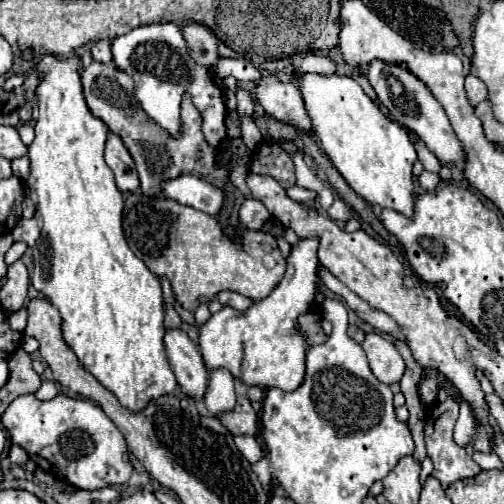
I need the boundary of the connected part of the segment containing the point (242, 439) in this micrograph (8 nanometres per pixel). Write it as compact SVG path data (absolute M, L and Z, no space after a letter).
M232 435L236 447L240 449L240 453L250 461L256 463L262 457L262 449L258 445L258 441L252 435Z

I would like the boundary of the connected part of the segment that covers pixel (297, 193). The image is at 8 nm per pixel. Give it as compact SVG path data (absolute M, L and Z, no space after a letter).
M292 187L292 189L288 189L288 195L290 195L292 199L296 199L296 201L312 201L312 199L318 197L316 191L302 189L302 187Z

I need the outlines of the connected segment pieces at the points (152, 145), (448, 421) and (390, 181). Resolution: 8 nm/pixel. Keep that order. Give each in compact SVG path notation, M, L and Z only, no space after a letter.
M92 61L92 65L88 65L82 71L82 87L84 87L84 97L86 103L90 107L90 111L102 119L108 129L122 137L126 149L130 151L138 175L140 175L140 187L142 193L148 197L160 195L160 183L168 181L168 179L176 179L182 173L194 173L196 177L216 185L216 187L224 187L226 179L228 179L228 169L224 169L218 161L216 161L216 151L214 147L204 139L200 125L202 125L202 117L196 111L196 107L192 105L192 97L184 95L182 105L180 105L180 123L182 123L182 137L172 139L172 135L168 135L168 131L160 131L160 127L156 127L156 123L152 123L152 119L148 119L148 115L144 115L144 111L140 111L140 103L136 103L134 97L134 79L120 71L114 65L104 65L98 61Z
M448 397L444 403L438 403L432 409L432 413L426 421L426 449L428 449L428 457L434 463L432 475L442 483L444 489L448 489L448 485L452 485L458 479L468 479L468 477L474 477L480 473L480 467L474 463L474 459L468 457L468 453L462 447L458 447L452 439L456 419L458 419L458 403L452 397Z
M304 73L298 79L298 87L312 119L316 139L346 183L368 203L390 207L410 217L414 209L412 165L416 161L416 149L408 133L382 115L376 103L348 75Z

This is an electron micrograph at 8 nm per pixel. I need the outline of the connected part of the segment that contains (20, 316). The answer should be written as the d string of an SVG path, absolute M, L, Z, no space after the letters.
M22 307L20 311L12 313L12 315L8 317L8 323L10 323L10 327L12 327L14 331L20 331L20 333L24 333L24 329L26 329L26 309Z

